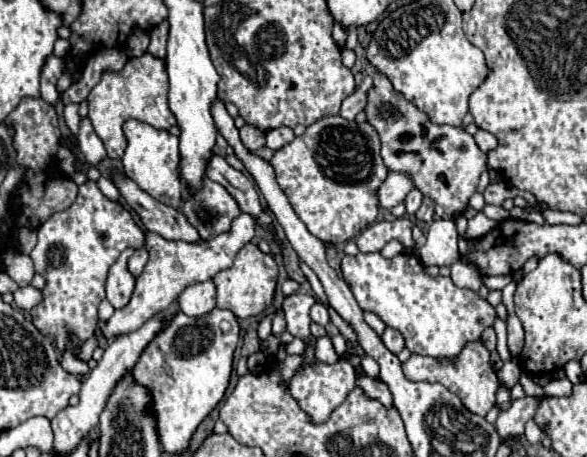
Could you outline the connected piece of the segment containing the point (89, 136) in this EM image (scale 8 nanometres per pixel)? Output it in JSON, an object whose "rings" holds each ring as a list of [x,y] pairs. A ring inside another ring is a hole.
{"rings":[[[87,117],[81,119],[79,147],[81,147],[81,153],[85,155],[85,159],[89,161],[89,165],[99,165],[107,157],[107,151],[103,147],[103,141],[95,135],[95,131],[91,127],[91,121]]]}

